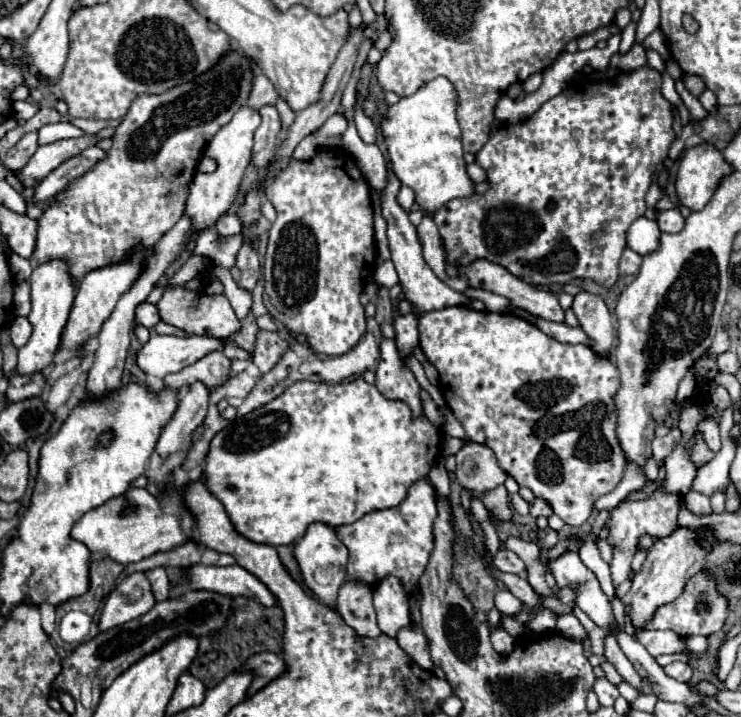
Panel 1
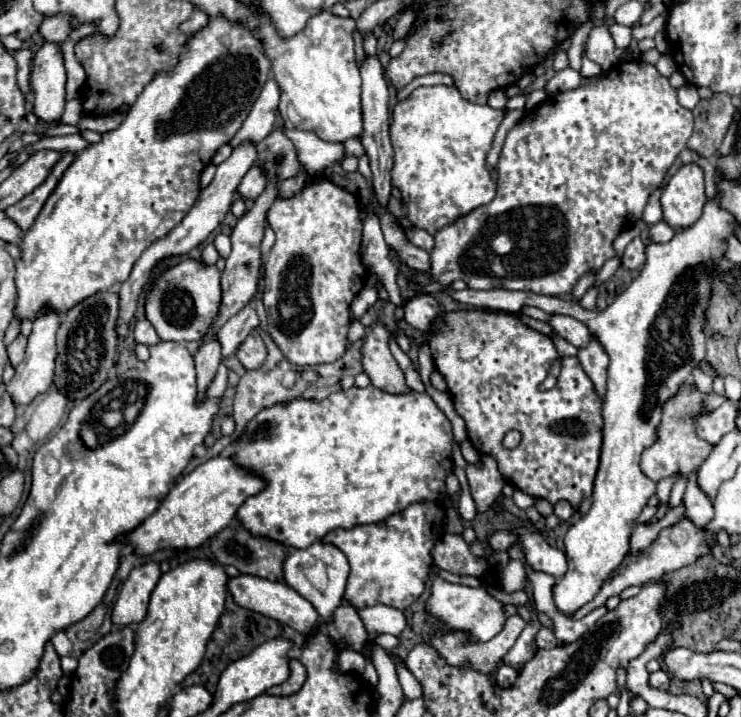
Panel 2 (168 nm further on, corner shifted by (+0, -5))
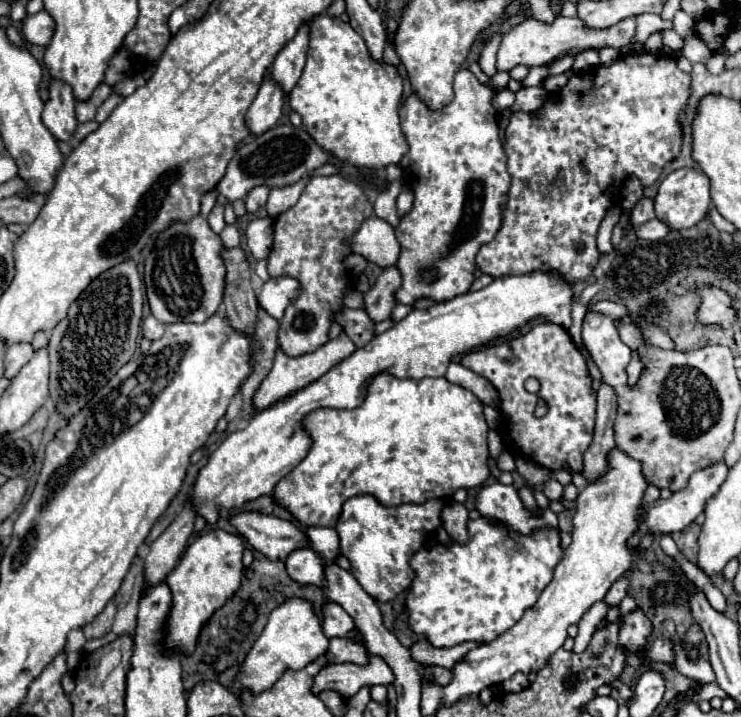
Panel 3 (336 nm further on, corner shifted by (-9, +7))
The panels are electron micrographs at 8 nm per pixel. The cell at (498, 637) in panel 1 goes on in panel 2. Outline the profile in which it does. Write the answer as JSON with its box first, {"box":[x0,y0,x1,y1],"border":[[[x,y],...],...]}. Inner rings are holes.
{"box":[496,660,516,688],"border":[[[500,660],[500,664],[496,664],[496,684],[502,688],[508,688],[516,682],[516,668],[506,664],[504,660]]]}

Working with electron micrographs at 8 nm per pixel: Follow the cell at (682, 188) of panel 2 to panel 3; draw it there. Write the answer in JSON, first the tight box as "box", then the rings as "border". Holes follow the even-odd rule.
{"box":[655,168,711,230],"border":[[[681,168],[671,172],[659,184],[659,190],[655,196],[655,216],[663,224],[667,224],[669,230],[685,230],[685,228],[693,228],[705,218],[709,204],[711,204],[711,196],[709,196],[707,176],[695,168]]]}

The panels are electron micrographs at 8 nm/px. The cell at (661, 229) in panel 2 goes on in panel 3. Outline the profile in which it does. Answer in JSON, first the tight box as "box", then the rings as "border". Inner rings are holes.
{"box":[633,220,669,240],"border":[[[649,220],[649,222],[633,228],[633,234],[641,240],[661,240],[667,236],[667,232],[669,232],[669,228],[659,220]]]}

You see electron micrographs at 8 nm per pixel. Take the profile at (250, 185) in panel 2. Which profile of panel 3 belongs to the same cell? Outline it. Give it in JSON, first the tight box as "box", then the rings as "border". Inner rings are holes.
{"box":[245,186,269,214],"border":[[[257,186],[249,192],[249,196],[245,198],[245,206],[247,206],[247,214],[255,214],[261,206],[265,206],[269,196],[269,190],[265,186]]]}

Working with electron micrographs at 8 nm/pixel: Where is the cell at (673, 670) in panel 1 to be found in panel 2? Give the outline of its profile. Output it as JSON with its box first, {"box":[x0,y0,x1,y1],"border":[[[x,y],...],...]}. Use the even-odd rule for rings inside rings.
{"box":[650,670,670,690],"border":[[[664,670],[652,672],[652,674],[650,674],[650,684],[652,684],[654,688],[668,690],[668,688],[670,688],[670,674],[668,674],[668,672],[664,672]]]}

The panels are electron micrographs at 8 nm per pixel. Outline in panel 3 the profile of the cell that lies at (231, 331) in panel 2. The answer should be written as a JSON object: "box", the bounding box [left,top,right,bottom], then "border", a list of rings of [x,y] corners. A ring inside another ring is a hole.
{"box":[257,276,301,320],"border":[[[279,276],[263,284],[263,290],[259,292],[257,300],[263,310],[267,310],[273,318],[281,320],[281,316],[285,314],[285,308],[293,300],[297,300],[299,294],[301,294],[301,284],[297,278]]]}

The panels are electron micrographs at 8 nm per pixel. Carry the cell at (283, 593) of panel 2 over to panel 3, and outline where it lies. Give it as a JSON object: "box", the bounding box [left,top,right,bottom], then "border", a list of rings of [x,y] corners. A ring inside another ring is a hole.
{"box":[323,602,363,642],"border":[[[327,602],[323,608],[323,632],[327,638],[345,636],[345,638],[355,638],[357,642],[363,642],[363,636],[355,628],[353,618],[339,604],[333,604],[333,602]]]}

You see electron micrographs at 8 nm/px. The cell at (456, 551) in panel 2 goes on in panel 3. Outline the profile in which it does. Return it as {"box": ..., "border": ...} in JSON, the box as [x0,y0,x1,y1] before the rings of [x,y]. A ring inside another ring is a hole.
{"box":[441,502,469,544],"border":[[[447,502],[443,512],[441,512],[441,520],[443,520],[443,528],[447,530],[447,534],[465,544],[469,540],[467,536],[467,520],[469,520],[469,514],[467,514],[467,508],[459,502]]]}

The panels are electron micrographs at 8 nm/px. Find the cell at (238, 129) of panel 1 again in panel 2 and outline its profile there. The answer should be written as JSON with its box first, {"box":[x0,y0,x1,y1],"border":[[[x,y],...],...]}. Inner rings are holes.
{"box":[230,78,280,148],"border":[[[270,78],[264,84],[264,88],[262,88],[258,100],[254,102],[248,118],[244,120],[242,128],[230,140],[232,148],[236,148],[236,146],[240,146],[244,142],[258,144],[258,142],[262,142],[274,130],[276,110],[278,110],[278,94],[280,94],[280,88],[274,82],[274,78]]]}

